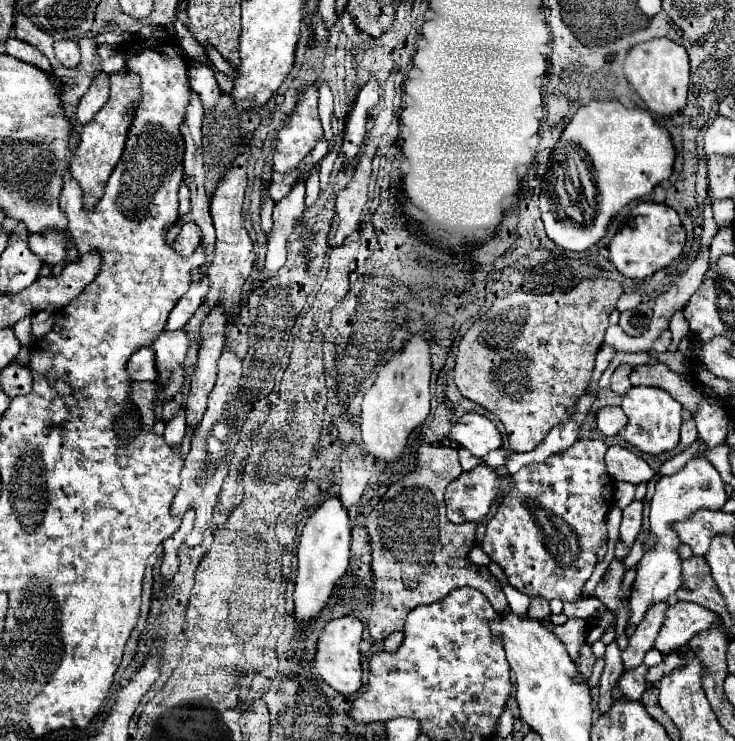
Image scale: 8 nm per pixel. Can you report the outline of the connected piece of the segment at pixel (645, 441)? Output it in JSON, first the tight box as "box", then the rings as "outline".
{"box":[619,386,681,454],"outline":[[[633,386],[621,404],[623,412],[627,414],[629,422],[619,432],[631,446],[639,448],[647,454],[661,454],[667,450],[673,450],[679,444],[679,426],[681,426],[681,404],[673,400],[665,390],[661,388],[649,388],[649,386]]]}

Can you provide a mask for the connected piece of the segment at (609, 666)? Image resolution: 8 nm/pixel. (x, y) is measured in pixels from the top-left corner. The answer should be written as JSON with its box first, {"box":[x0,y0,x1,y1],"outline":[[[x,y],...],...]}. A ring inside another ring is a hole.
{"box":[599,642,621,714],"outline":[[[613,642],[607,646],[605,670],[599,680],[599,710],[601,710],[601,714],[607,714],[613,704],[611,690],[617,684],[619,676],[621,676],[621,650],[617,648],[617,642]]]}

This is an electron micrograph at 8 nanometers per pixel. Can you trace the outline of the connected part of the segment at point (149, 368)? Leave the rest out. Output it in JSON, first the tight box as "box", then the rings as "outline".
{"box":[129,348,157,382],"outline":[[[141,348],[137,350],[131,360],[129,360],[129,376],[133,380],[149,380],[155,382],[157,380],[157,368],[155,368],[155,352],[153,348]]]}

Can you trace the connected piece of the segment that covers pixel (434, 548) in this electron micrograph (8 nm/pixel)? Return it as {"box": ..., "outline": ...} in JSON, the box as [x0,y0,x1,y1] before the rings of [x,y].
{"box":[365,444,509,642],"outline":[[[421,444],[417,450],[417,468],[403,480],[393,482],[379,504],[369,512],[365,526],[371,538],[375,600],[367,628],[373,640],[381,642],[393,630],[403,630],[405,618],[415,606],[439,602],[455,588],[477,588],[497,612],[505,612],[509,606],[499,582],[485,568],[471,564],[467,558],[475,542],[475,526],[471,522],[453,524],[445,516],[445,488],[459,478],[461,472],[457,448]]]}

